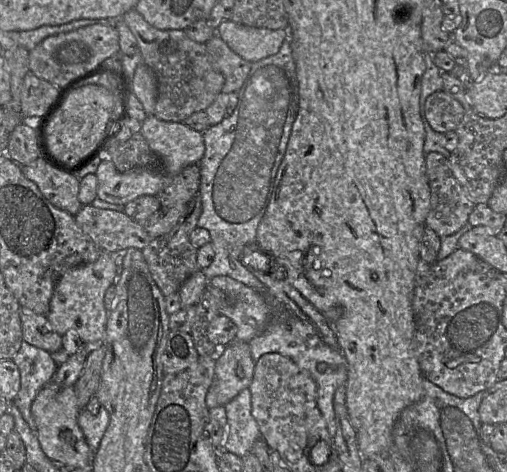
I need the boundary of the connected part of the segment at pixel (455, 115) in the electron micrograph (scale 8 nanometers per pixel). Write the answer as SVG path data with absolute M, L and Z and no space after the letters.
M443 89L428 96L425 111L429 124L438 133L455 131L464 116L462 104Z

